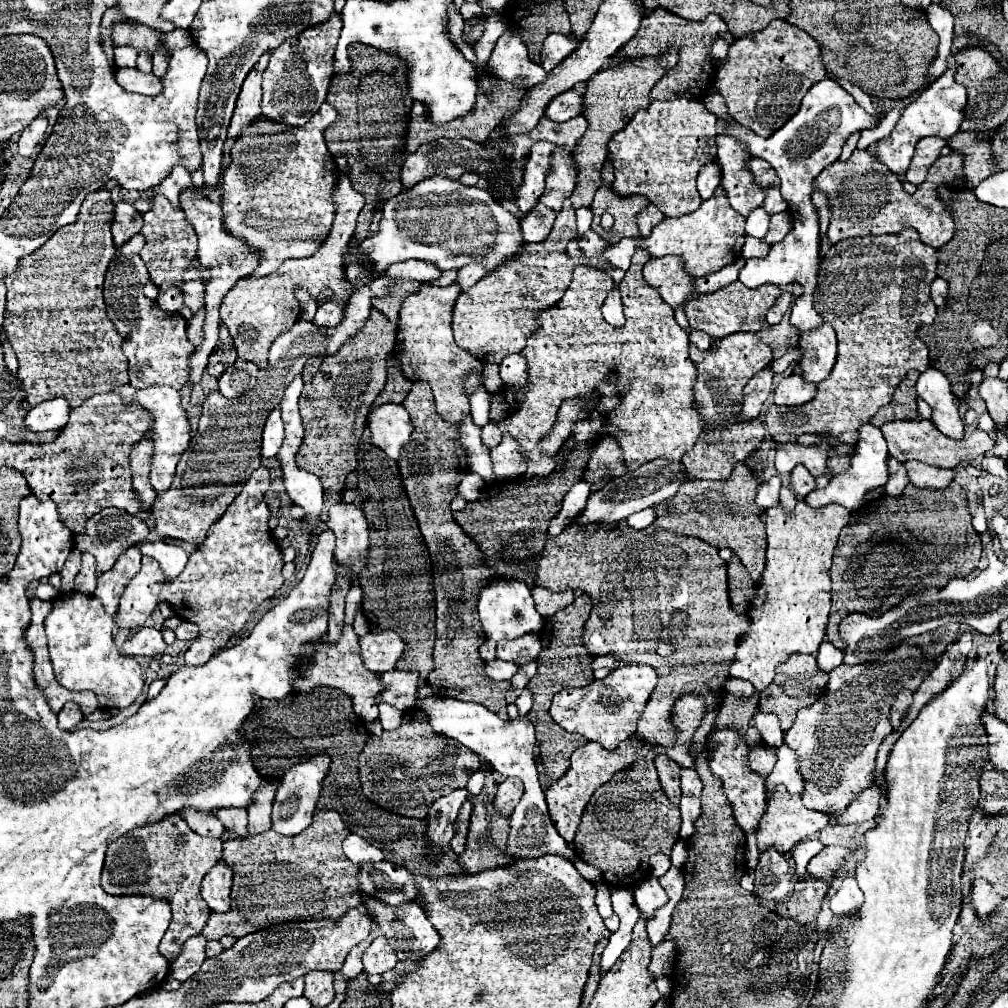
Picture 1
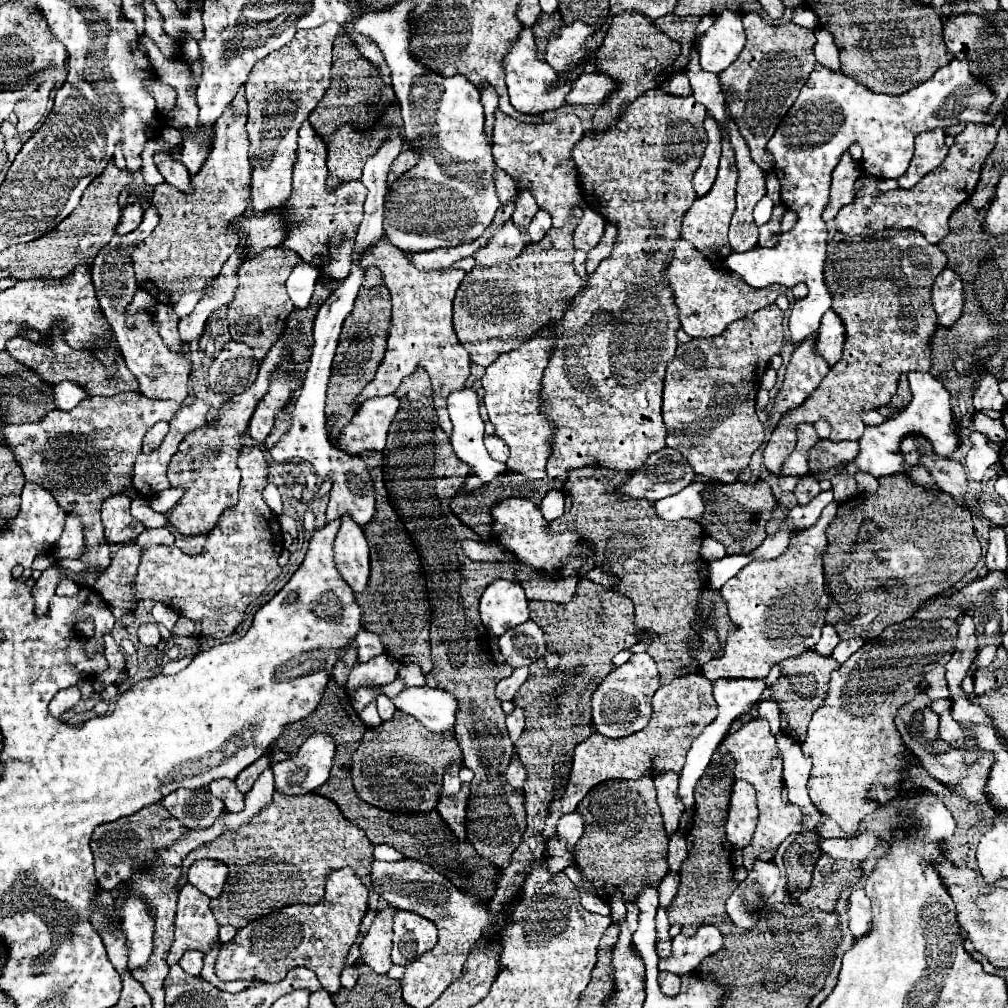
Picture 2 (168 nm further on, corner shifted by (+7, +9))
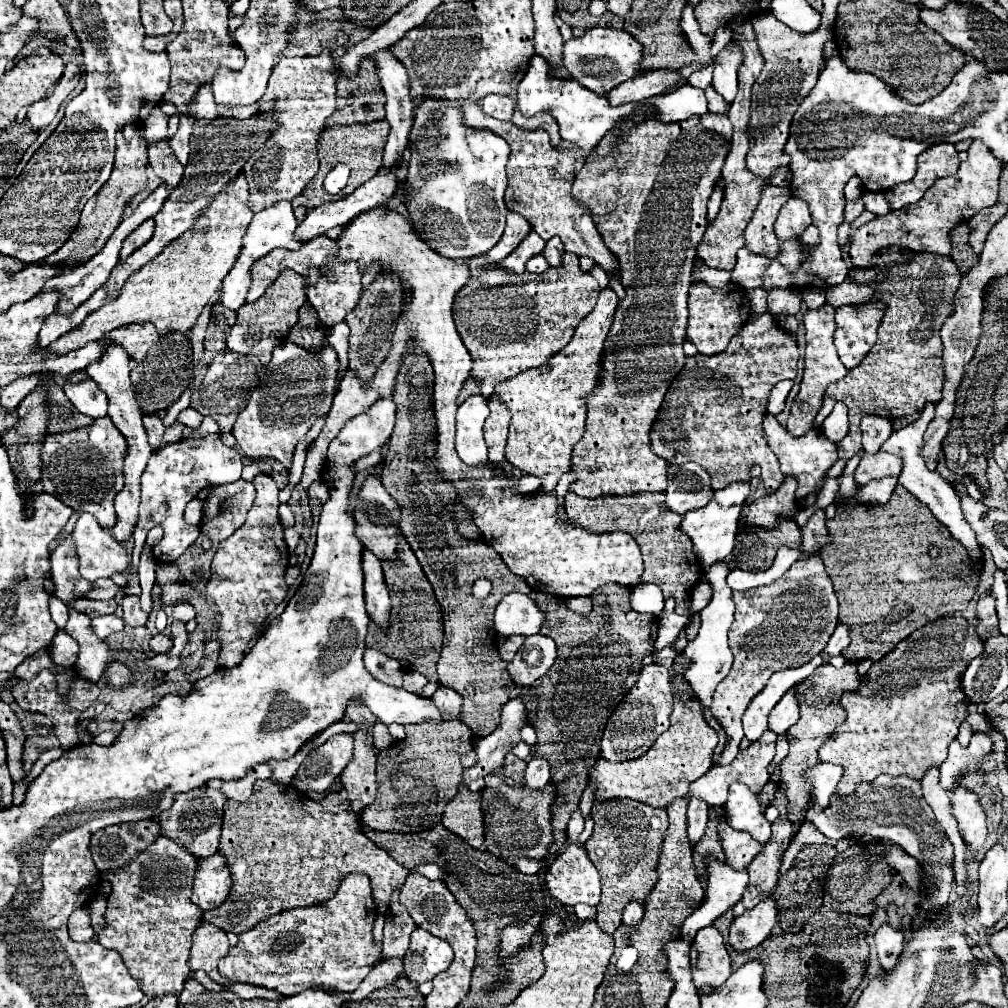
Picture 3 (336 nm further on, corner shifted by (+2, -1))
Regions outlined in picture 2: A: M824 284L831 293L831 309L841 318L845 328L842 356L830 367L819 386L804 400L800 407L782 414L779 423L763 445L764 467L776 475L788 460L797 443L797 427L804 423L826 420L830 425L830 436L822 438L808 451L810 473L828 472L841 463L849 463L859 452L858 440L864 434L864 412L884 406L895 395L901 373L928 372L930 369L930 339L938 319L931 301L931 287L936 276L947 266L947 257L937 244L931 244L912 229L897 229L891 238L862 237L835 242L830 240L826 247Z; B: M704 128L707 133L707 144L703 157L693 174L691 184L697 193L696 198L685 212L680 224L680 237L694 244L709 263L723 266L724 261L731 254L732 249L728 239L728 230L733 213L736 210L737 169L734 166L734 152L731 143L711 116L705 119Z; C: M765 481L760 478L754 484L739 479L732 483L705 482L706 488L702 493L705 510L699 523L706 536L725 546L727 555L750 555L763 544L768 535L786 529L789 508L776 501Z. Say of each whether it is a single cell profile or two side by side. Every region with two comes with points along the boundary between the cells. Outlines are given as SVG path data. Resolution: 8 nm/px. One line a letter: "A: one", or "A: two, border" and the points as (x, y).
A: two, border (828, 438), (833, 441), (844, 439), (857, 441)
B: two, border (724, 137), (721, 140), (721, 151), (715, 179), (710, 188), (698, 197)
C: two, border (775, 500), (770, 517), (765, 522), (765, 532), (767, 535)

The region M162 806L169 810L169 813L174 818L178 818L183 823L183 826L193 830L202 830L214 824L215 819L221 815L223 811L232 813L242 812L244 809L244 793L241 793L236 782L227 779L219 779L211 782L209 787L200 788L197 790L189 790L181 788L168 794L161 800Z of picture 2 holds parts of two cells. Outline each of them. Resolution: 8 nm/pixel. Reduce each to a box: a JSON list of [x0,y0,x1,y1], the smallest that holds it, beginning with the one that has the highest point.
[[208,779,244,813],[161,787,225,830]]

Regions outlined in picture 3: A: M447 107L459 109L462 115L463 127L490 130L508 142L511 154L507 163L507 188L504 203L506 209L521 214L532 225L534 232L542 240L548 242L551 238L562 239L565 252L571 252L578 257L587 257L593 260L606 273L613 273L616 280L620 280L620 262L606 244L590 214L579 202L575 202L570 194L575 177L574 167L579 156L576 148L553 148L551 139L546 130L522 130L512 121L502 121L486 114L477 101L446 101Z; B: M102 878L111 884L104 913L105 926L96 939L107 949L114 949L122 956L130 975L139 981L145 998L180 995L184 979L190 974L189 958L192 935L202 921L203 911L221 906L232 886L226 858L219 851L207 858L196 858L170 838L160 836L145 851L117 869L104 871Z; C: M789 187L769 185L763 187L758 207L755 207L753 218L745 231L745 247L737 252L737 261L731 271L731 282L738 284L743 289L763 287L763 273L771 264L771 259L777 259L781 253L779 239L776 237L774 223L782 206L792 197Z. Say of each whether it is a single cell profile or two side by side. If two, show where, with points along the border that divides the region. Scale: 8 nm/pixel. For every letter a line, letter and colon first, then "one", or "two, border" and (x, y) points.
A: one
B: two, border (199, 858), (193, 873), (189, 898), (203, 910)
C: two, border (744, 247), (765, 255), (770, 259)

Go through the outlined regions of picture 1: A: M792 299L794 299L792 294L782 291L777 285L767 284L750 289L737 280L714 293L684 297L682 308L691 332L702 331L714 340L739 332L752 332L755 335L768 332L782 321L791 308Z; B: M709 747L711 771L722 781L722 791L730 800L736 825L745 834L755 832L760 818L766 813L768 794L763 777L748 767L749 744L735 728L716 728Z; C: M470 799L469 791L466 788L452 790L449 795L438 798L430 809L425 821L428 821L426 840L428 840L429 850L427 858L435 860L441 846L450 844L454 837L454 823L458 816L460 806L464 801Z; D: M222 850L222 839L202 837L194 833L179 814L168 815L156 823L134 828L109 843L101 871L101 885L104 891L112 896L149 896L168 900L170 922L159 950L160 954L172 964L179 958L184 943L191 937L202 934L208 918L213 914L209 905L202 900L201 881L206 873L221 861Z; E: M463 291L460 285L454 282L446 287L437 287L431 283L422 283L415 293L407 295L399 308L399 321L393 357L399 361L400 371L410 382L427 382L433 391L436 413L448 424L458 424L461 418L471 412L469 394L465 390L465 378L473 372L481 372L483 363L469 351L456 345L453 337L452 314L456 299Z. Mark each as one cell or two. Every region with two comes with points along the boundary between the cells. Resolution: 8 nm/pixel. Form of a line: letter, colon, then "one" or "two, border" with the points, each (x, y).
A: two, border (783, 291), (765, 312), (765, 323), (770, 328)
B: one
C: one
D: one
E: one

